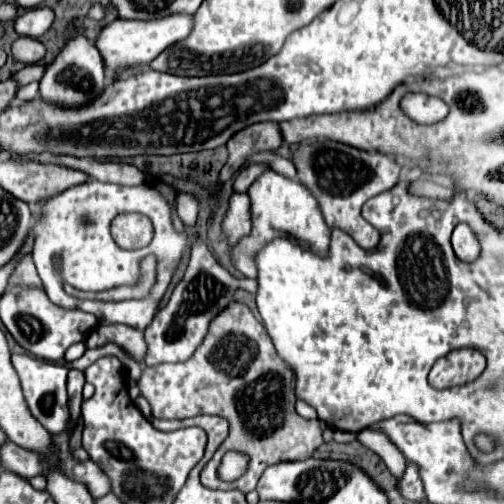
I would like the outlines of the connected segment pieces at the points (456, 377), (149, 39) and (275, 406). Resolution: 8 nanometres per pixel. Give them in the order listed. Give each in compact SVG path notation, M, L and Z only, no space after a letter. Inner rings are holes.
M459 348L439 358L429 372L433 388L451 388L475 380L485 368L485 356L473 348Z
M173 14L161 20L149 20L149 22L139 22L139 20L113 20L101 32L97 34L95 48L103 54L103 66L105 66L105 76L119 76L123 72L129 72L131 68L137 68L139 64L149 64L157 54L161 54L167 46L183 40L189 36L193 28L193 16L185 14Z
M233 300L219 316L215 316L203 344L189 360L143 368L137 384L151 404L155 418L217 414L229 420L231 430L227 440L217 448L207 462L207 468L201 472L201 482L207 488L243 490L247 494L255 490L265 468L287 460L307 460L323 444L319 420L305 420L295 412L297 398L291 366L277 356L265 326L243 302ZM225 450L241 450L251 456L247 474L229 484L217 478L217 466Z

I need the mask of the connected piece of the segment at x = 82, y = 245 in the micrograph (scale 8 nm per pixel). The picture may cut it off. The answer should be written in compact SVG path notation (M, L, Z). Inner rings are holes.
M87 180L85 184L73 186L55 198L47 200L43 208L33 208L33 232L35 232L35 244L33 244L33 262L37 266L37 274L43 280L47 296L63 306L63 308L81 308L83 312L95 314L99 324L127 324L137 330L145 330L155 312L157 302L161 294L165 294L171 276L181 260L183 250L189 248L189 236L187 232L175 232L171 224L169 204L165 198L149 184L141 186L117 186L117 184L105 184L99 180ZM121 212L141 212L147 214L147 218L153 222L155 236L149 246L143 250L125 250L115 244L111 238L109 226L111 220ZM147 252L155 254L161 262L161 274L157 286L151 290L151 294L143 300L125 300L125 302L97 302L97 300L75 300L69 294L65 294L63 284L71 284L77 290L109 290L117 286L131 286L137 278L137 266L147 256Z

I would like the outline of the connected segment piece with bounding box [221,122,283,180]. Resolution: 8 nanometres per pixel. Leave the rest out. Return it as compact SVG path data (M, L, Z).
M259 122L251 124L243 130L239 130L231 140L227 142L229 160L221 172L221 176L231 178L237 170L241 170L247 164L247 158L257 152L273 152L283 144L279 126L275 122Z

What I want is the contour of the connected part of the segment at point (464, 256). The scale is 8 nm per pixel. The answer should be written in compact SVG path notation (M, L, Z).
M467 224L455 226L453 236L451 236L451 244L453 244L457 258L463 260L463 262L473 262L479 256L477 236L473 234L473 230Z

